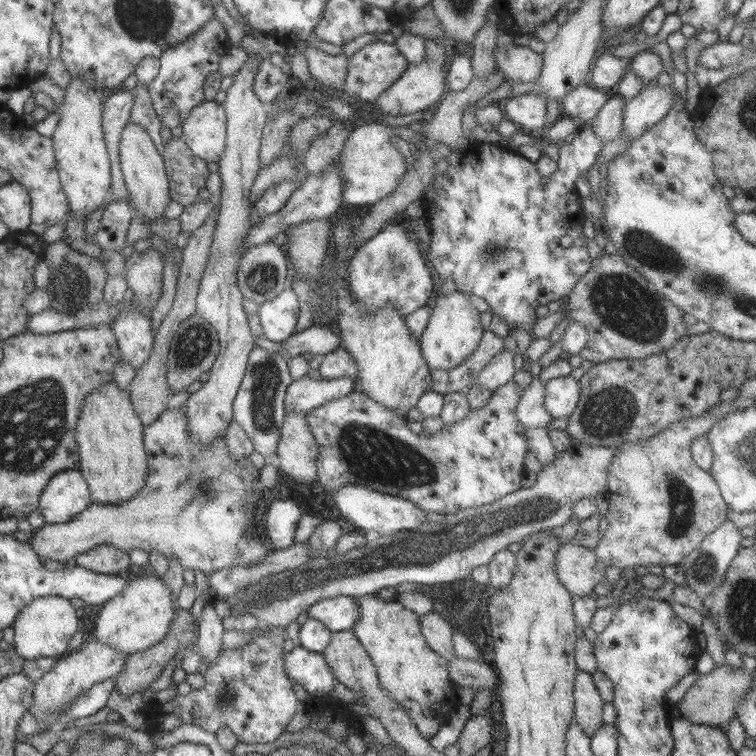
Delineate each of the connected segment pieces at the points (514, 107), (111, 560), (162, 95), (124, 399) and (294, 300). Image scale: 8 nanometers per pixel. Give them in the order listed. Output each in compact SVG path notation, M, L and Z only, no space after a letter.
M534 91L523 95L510 95L504 99L503 111L508 119L515 122L523 131L542 133L549 126L546 99Z
M109 544L95 546L92 550L76 556L76 565L92 572L111 575L133 569L129 554Z
M212 17L208 25L200 28L188 40L167 48L159 56L160 72L156 79L147 84L147 89L162 127L172 129L180 126L192 109L205 101L204 81L208 79L208 75L219 71L220 58L229 54L230 48L226 29L218 18Z
M112 380L88 394L80 421L76 424L76 446L80 458L79 471L90 488L92 503L122 504L144 489L148 475L148 460L143 442L144 425L131 403L128 387L120 389Z
M288 285L272 300L259 305L257 313L264 330L264 337L283 342L296 333L301 304L292 286Z

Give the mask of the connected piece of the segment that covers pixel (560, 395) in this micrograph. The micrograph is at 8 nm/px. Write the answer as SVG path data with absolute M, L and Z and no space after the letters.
M568 375L552 378L545 385L544 409L552 419L570 417L577 407L580 396L579 380Z

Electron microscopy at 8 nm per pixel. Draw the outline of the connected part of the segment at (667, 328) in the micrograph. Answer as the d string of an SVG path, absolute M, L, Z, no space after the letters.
M602 251L601 255L600 259L591 261L591 269L580 278L572 292L563 300L567 318L584 325L589 334L586 350L579 355L583 360L590 360L595 364L612 359L643 359L670 350L678 339L686 336L688 326L682 322L683 310L660 294L656 287L631 267L618 252L608 255Z

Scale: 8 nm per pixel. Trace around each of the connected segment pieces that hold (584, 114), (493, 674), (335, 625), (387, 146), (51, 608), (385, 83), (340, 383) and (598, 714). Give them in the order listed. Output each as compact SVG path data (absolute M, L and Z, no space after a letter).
M587 82L566 94L560 101L560 109L570 117L581 118L589 122L597 116L608 98L603 90L594 88Z
M457 656L450 662L449 675L456 686L498 690L499 674L492 664L484 661L466 660Z
M350 596L318 601L307 612L310 618L323 622L333 633L352 629L359 617L359 608Z
M378 121L358 123L355 131L342 146L338 162L341 164L343 180L343 203L352 206L371 206L392 194L407 173L406 161L402 153L396 150L391 138L398 138L394 127Z
M50 595L35 598L17 614L12 626L15 630L11 653L32 660L40 657L60 657L67 652L69 640L81 627L80 617L69 598Z
M380 40L370 42L358 49L350 58L346 81L344 81L344 94L349 98L357 97L360 102L376 102L377 98L396 83L408 70L407 58L398 50L395 44L389 44Z
M306 374L298 380L293 380L286 389L286 413L308 414L323 402L350 394L354 383L355 381L349 378L316 380Z
M579 670L575 676L575 721L589 736L604 724L602 710L604 701L596 688L593 676L590 673Z

